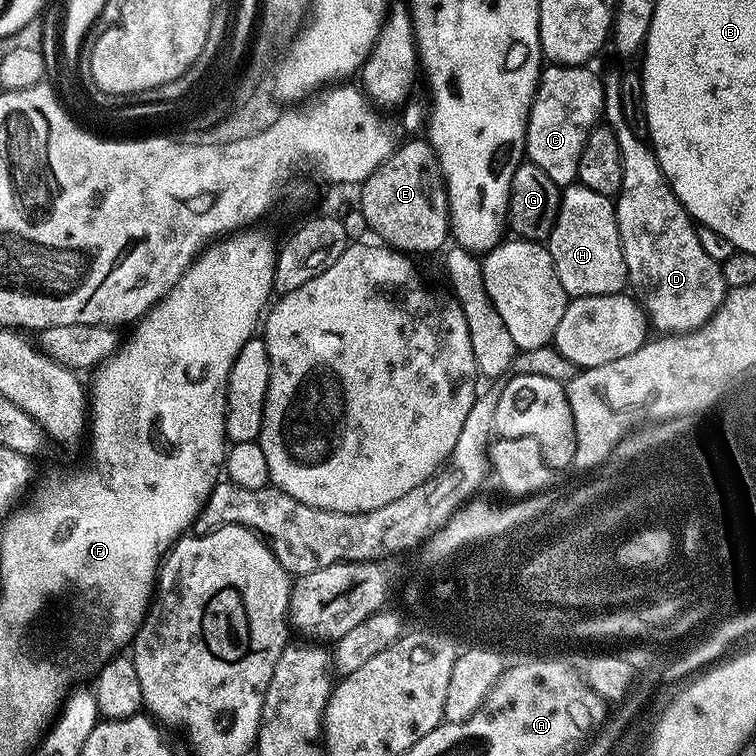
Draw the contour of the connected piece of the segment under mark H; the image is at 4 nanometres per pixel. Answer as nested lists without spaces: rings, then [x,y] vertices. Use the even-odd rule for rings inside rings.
[[[582,183],[563,189],[558,218],[546,241],[558,278],[569,297],[615,296],[628,284],[626,258],[622,254],[616,205],[611,199]]]

